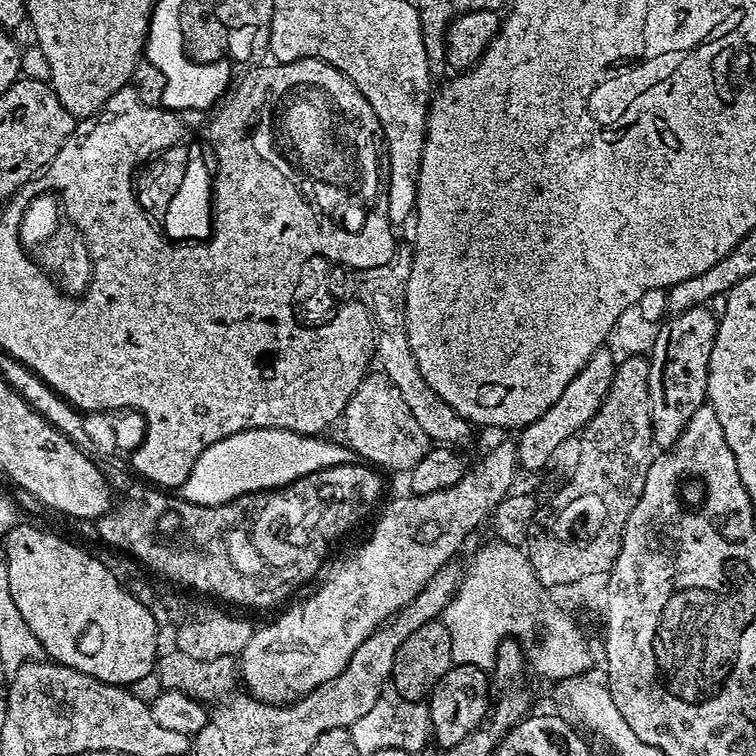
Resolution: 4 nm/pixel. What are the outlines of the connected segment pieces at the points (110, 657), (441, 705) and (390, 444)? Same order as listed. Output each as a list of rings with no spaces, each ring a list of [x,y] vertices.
[[[17,523],[16,527],[8,532],[7,539],[3,541],[4,556],[2,562],[8,568],[8,577],[10,578],[10,598],[14,598],[14,606],[18,606],[18,614],[22,614],[22,618],[26,622],[26,626],[30,626],[30,630],[34,634],[34,638],[38,638],[38,642],[44,647],[44,656],[47,659],[56,661],[57,664],[65,664],[74,670],[78,670],[82,674],[90,674],[94,678],[98,678],[107,684],[119,684],[121,686],[130,686],[134,682],[138,682],[138,678],[146,678],[146,674],[150,674],[156,667],[158,659],[158,647],[156,648],[156,631],[158,625],[150,610],[142,603],[138,602],[118,584],[117,579],[106,570],[106,566],[102,566],[102,562],[98,557],[94,557],[91,551],[79,548],[76,544],[71,544],[68,540],[63,540],[60,536],[55,536],[52,532],[47,532],[44,528],[35,528],[32,524]]]
[[[453,664],[438,678],[426,697],[430,736],[441,749],[458,746],[462,738],[480,727],[490,707],[490,676],[485,669],[469,664]]]
[[[379,370],[369,371],[364,380],[358,382],[358,390],[354,390],[344,407],[343,424],[346,444],[360,455],[361,461],[380,470],[389,468],[392,472],[407,474],[422,462],[430,447],[427,434],[414,422],[414,414],[410,414],[398,386]]]

